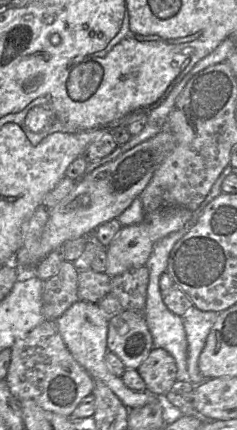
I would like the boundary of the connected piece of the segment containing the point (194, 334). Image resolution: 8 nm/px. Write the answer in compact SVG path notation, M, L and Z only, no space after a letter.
M193 307L182 317L187 339L187 370L193 385L202 384L206 380L198 368L198 359L218 314Z

